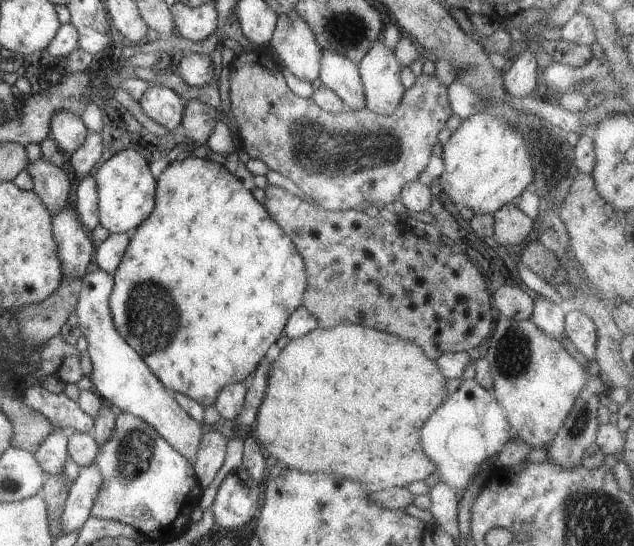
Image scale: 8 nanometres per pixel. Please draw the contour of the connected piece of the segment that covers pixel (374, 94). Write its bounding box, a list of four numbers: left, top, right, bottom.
[357,41,405,116]

